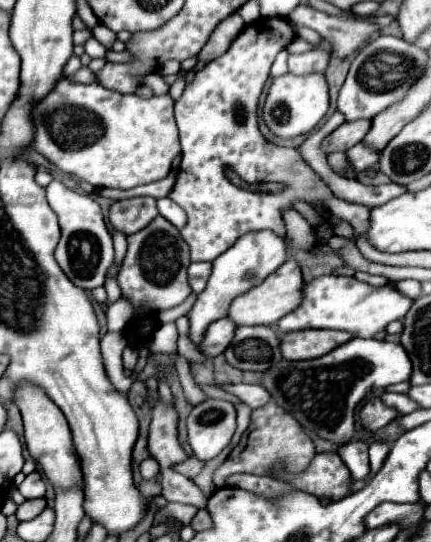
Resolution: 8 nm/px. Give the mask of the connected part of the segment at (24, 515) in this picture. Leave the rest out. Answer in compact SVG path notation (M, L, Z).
M31 499L31 501L25 501L17 507L17 519L19 521L29 521L33 517L37 517L41 511L45 509L45 499Z

